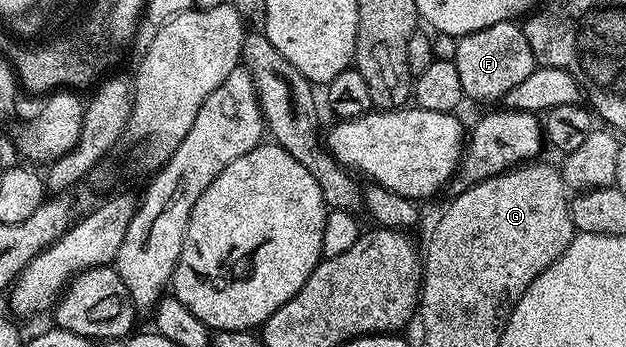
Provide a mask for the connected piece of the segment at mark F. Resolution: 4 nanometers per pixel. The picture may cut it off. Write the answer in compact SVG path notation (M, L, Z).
M515 21L493 23L493 27L485 27L460 37L454 63L457 75L461 75L464 98L495 102L512 87L517 87L517 83L523 82L537 67L527 37Z

